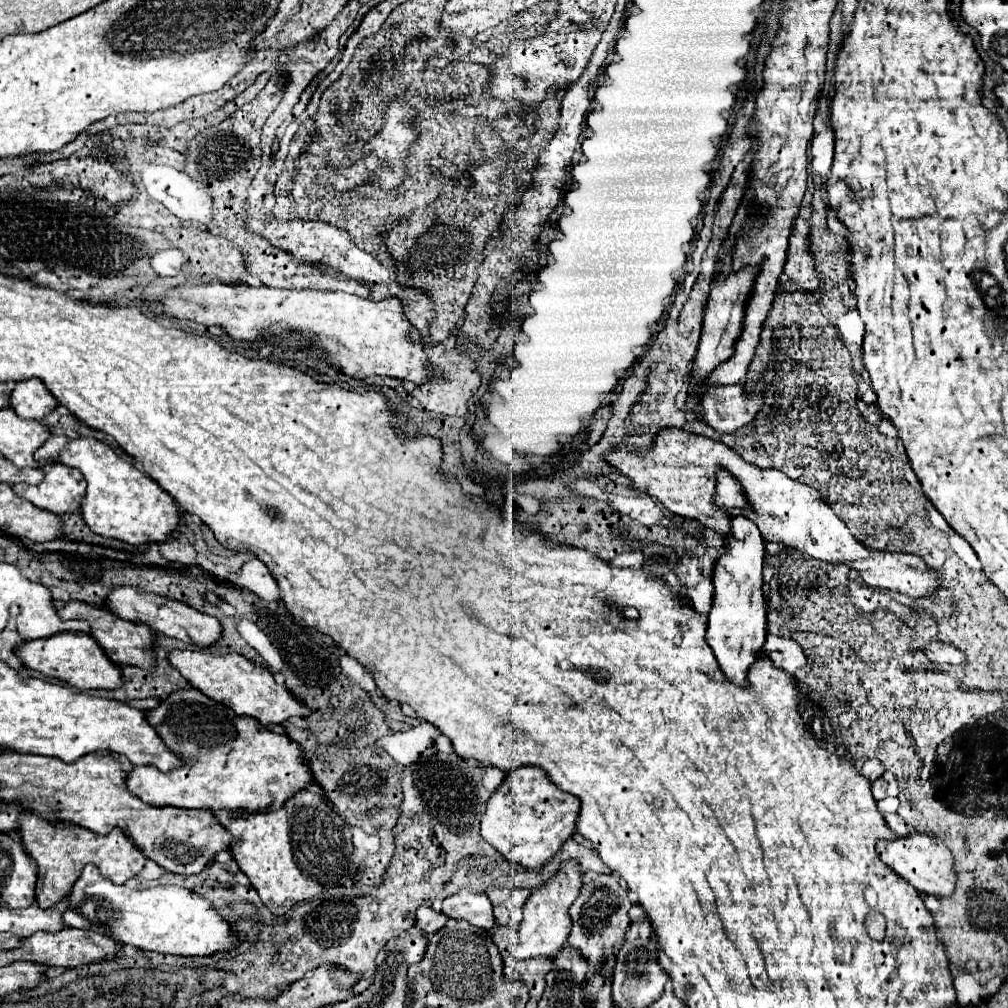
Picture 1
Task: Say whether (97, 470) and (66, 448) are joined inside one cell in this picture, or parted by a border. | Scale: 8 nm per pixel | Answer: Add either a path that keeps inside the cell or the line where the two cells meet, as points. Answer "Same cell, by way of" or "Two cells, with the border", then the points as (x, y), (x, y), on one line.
Same cell, by way of (66, 456)

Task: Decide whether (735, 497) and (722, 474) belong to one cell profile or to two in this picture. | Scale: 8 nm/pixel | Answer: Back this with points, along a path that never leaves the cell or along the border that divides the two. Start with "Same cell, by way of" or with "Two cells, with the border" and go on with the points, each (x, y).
Same cell, by way of (722, 480)

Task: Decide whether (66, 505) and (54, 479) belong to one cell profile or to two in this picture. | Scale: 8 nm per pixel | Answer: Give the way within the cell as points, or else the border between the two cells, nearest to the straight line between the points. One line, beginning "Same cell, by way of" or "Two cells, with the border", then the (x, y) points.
Same cell, by way of (60, 494)

